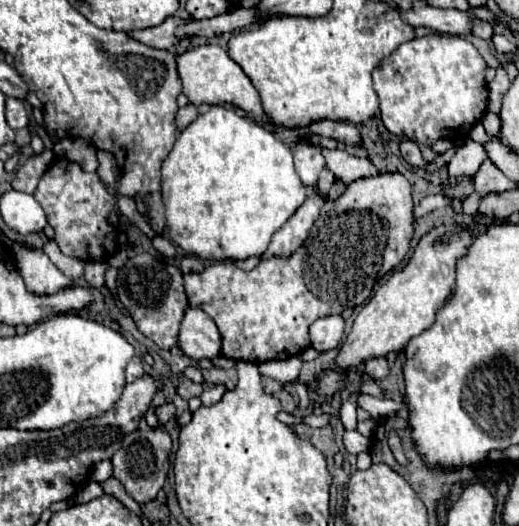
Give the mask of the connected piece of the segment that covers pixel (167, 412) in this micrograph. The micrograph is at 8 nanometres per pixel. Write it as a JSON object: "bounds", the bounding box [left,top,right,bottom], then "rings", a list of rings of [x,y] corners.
{"bounds":[156,403,176,423],"rings":[[[166,403],[162,407],[156,407],[156,415],[158,415],[158,421],[160,423],[166,423],[172,417],[176,417],[176,405],[174,403]]]}

